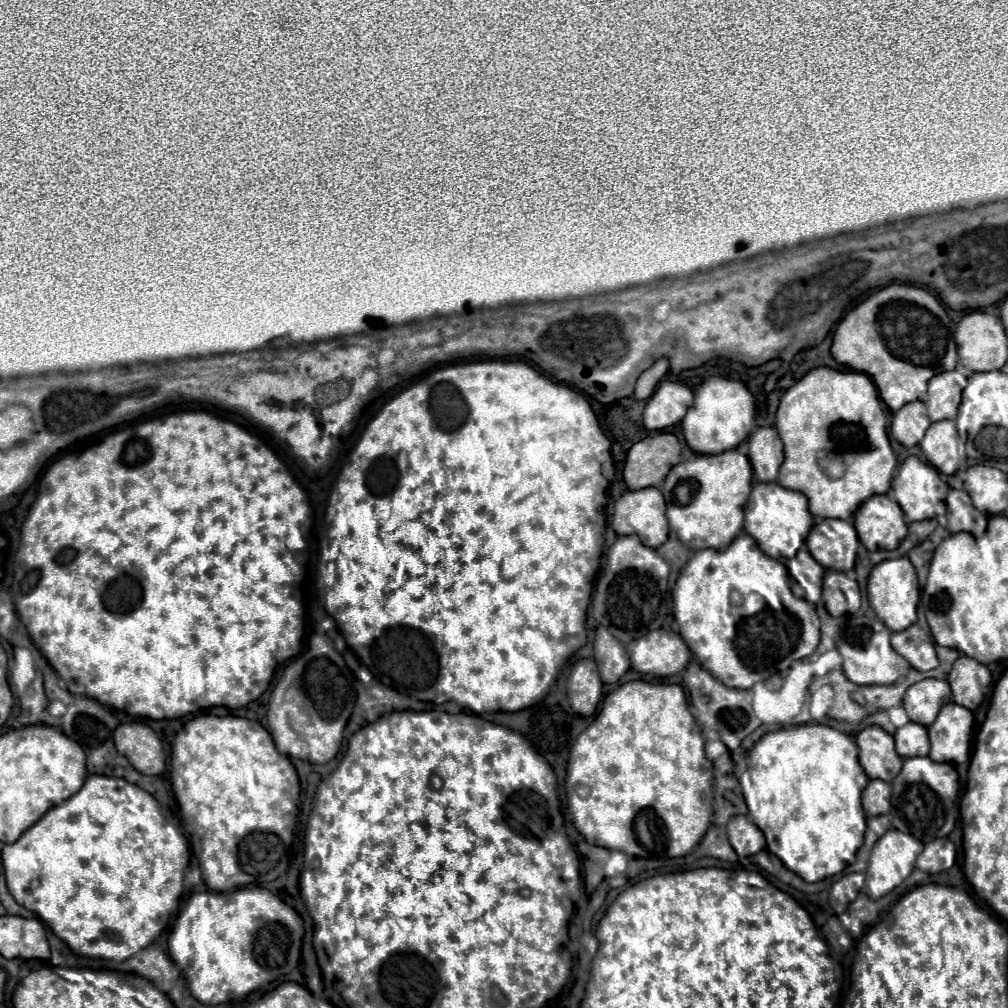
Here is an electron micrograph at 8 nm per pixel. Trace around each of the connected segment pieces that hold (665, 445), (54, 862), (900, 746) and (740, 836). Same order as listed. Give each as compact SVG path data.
M672 433L646 437L630 447L624 465L628 489L660 487L672 465L680 461L680 441Z
M90 775L84 783L84 787L72 795L68 801L64 801L58 807L52 807L36 825L32 825L28 831L20 835L20 839L12 845L4 845L2 849L2 863L6 873L6 883L16 897L18 905L24 905L28 911L34 911L40 915L40 919L78 955L86 957L98 957L98 959L112 959L112 961L126 961L140 949L148 947L163 929L170 926L173 916L179 911L179 902L183 893L183 877L190 861L190 848L186 837L174 822L174 819L158 801L142 791L138 785L128 783L126 779L114 779L106 775Z
M908 723L894 733L896 741L896 753L900 757L916 757L916 755L928 755L928 731L924 725Z
M736 815L728 823L728 839L740 857L748 857L766 847L764 833L746 817Z

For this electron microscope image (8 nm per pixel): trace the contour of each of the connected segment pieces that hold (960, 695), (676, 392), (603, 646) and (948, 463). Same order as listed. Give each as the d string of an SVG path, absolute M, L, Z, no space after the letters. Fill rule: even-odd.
M964 655L954 663L948 675L948 683L952 687L952 701L956 701L958 705L964 705L970 711L976 711L984 699L982 685L976 675L978 665L980 663L976 659Z
M662 381L644 407L644 427L648 431L666 429L682 421L694 401L692 391L678 381Z
M602 625L596 629L594 659L598 663L598 671L604 683L616 683L630 667L624 645L616 641L616 637L612 637Z
M955 420L932 423L920 441L920 449L928 463L944 475L954 475L957 470L967 467L965 443L959 439Z

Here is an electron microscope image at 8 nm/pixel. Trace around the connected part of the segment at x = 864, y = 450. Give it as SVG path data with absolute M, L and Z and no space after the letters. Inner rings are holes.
M830 367L808 371L782 395L776 411L776 429L786 455L778 483L804 493L814 517L850 519L868 497L890 489L898 461L886 435L886 415L876 385L868 375ZM830 455L838 455L844 461L844 477L832 479L822 471L820 459Z

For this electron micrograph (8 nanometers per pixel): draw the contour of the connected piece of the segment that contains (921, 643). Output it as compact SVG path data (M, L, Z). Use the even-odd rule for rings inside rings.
M910 625L904 631L892 635L892 647L900 653L916 671L930 671L938 667L938 657L934 649L934 639L930 633L922 631L918 625Z

